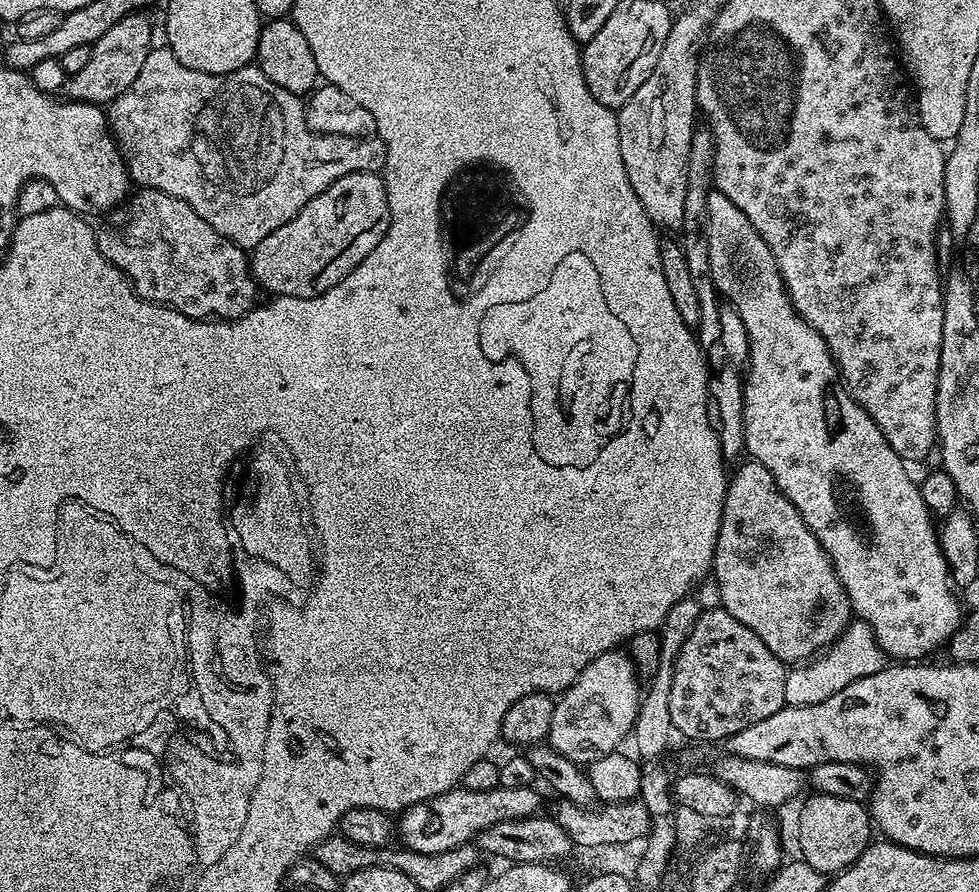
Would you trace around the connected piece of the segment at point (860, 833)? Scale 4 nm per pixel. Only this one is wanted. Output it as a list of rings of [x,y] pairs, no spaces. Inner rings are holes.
[[[812,794],[801,806],[798,821],[798,856],[825,874],[843,872],[873,843],[874,821],[861,801],[834,798],[830,794]]]

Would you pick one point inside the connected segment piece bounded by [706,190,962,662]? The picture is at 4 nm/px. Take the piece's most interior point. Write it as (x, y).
(825, 453)

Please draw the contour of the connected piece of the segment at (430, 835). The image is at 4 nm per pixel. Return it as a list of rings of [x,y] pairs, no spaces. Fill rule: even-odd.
[[[463,786],[451,788],[437,796],[431,796],[421,804],[404,809],[398,816],[398,840],[403,847],[418,850],[422,854],[442,854],[442,850],[454,850],[473,843],[476,835],[487,833],[490,826],[507,820],[524,819],[541,811],[540,796],[535,787],[495,788],[494,790],[470,790]]]

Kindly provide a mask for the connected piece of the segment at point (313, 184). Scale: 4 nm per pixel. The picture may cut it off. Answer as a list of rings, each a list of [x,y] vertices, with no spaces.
[[[167,46],[153,47],[148,53],[146,62],[142,62],[142,71],[118,98],[107,105],[106,115],[112,130],[112,135],[116,137],[116,143],[120,146],[120,152],[124,155],[124,164],[128,168],[129,177],[133,181],[137,180],[137,185],[145,188],[157,188],[160,192],[165,192],[171,196],[182,198],[193,210],[200,215],[218,234],[222,234],[230,242],[234,242],[245,250],[251,250],[266,238],[266,234],[274,234],[278,226],[286,226],[306,202],[318,198],[326,186],[338,182],[338,178],[346,178],[346,174],[358,174],[359,172],[383,173],[386,162],[386,146],[381,142],[380,137],[373,134],[370,136],[321,136],[310,130],[310,126],[304,117],[306,104],[303,99],[286,90],[282,86],[274,86],[266,74],[262,74],[259,66],[249,66],[239,68],[230,74],[206,74],[202,70],[190,70],[178,62],[178,58],[173,54],[172,49]]]

